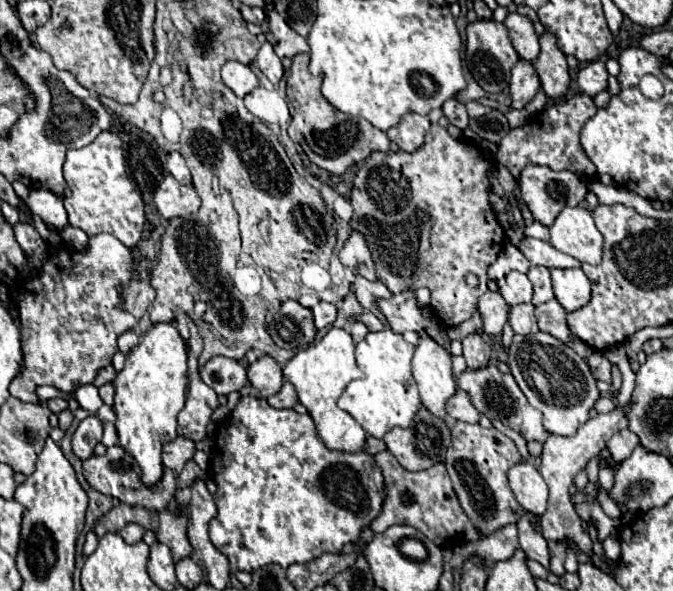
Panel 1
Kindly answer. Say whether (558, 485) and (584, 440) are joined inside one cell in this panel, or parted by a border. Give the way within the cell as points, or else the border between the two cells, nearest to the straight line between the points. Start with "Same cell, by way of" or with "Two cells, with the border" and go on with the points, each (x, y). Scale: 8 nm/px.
Same cell, by way of (564, 460)

